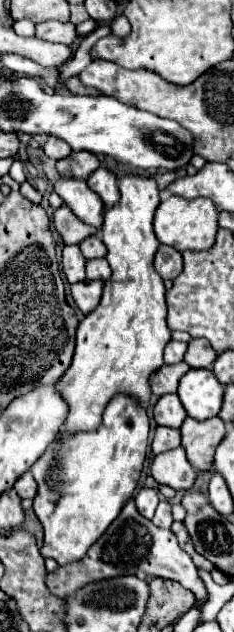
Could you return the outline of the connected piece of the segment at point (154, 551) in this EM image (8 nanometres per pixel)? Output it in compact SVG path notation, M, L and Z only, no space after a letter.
M129 500L125 504L121 514L105 530L105 534L99 538L99 542L95 542L89 548L87 558L83 558L79 562L65 564L65 566L57 566L57 570L49 572L47 582L49 582L49 590L51 592L55 592L59 598L65 598L69 592L75 592L79 586L83 586L87 582L113 578L113 576L119 576L119 574L135 574L135 568L145 572L149 578L177 580L183 588L187 588L187 590L191 590L195 594L195 606L197 608L201 608L207 602L207 598L209 598L207 588L205 588L203 580L199 578L195 564L181 550L181 546L177 544L175 534L171 534L171 530L157 528L151 520L143 518L135 510L135 502L133 500Z

